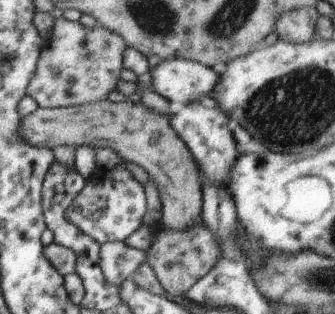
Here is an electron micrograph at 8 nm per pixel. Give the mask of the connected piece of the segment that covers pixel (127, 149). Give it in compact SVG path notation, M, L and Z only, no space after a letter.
M128 98L112 102L97 102L60 105L56 107L38 108L34 113L21 119L21 136L32 145L53 149L58 145L90 146L91 148L109 147L113 149L124 163L135 163L145 169L150 181L156 186L161 199L163 219L160 224L170 229L184 229L200 222L202 211L201 173L193 153L184 140L171 126L168 114L152 112L142 102L132 102Z

